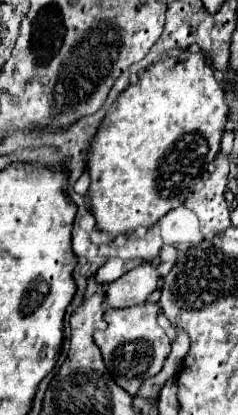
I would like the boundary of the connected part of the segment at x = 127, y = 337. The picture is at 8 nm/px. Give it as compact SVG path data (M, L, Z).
M144 303L126 309L106 309L104 321L108 323L108 327L106 331L94 333L94 343L102 351L106 369L110 371L112 379L130 395L136 395L142 381L160 373L172 349L166 331L158 325L158 313L160 309L156 303Z

